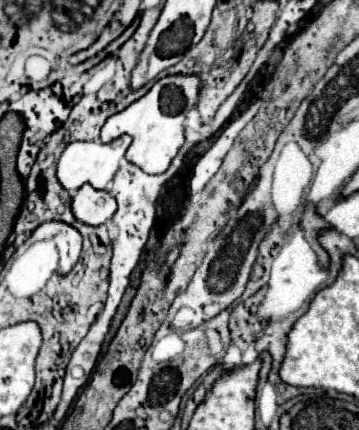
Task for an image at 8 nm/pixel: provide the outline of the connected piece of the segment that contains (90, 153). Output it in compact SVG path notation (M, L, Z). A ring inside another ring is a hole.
M121 135L119 139L111 141L111 143L101 143L101 141L77 141L77 143L69 143L69 147L65 147L59 163L57 163L57 179L63 185L63 189L77 191L81 185L89 183L95 189L105 189L107 183L113 179L113 175L119 169L119 161L123 159L127 147L131 145L131 137L129 135Z

